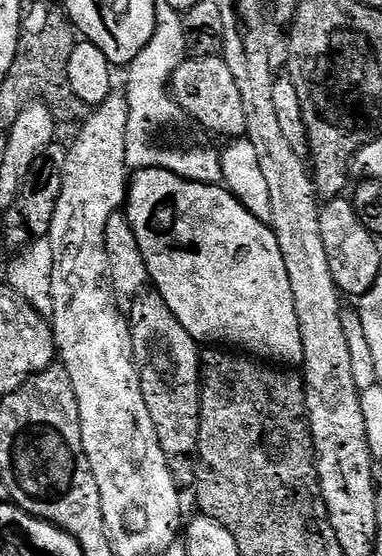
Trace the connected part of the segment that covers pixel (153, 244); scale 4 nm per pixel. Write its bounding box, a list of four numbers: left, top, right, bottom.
[126,169,303,367]

